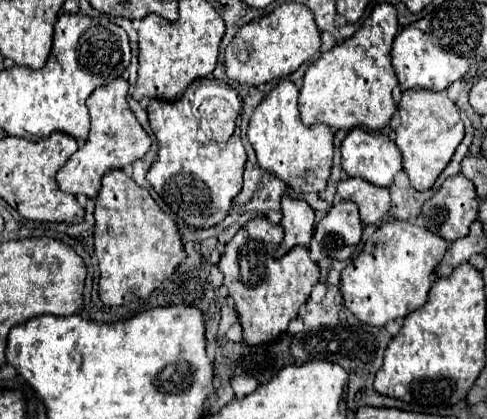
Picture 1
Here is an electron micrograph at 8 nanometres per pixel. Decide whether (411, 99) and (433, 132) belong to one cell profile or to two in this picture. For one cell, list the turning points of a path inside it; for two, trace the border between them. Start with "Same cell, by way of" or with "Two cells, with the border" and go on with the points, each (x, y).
Same cell, by way of (427, 112)

